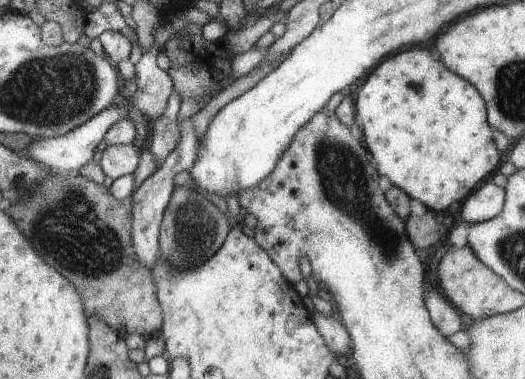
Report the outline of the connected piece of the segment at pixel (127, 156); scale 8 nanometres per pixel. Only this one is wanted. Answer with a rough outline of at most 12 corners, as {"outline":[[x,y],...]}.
{"outline":[[109,144],[99,161],[115,180],[134,173],[141,149]]}

